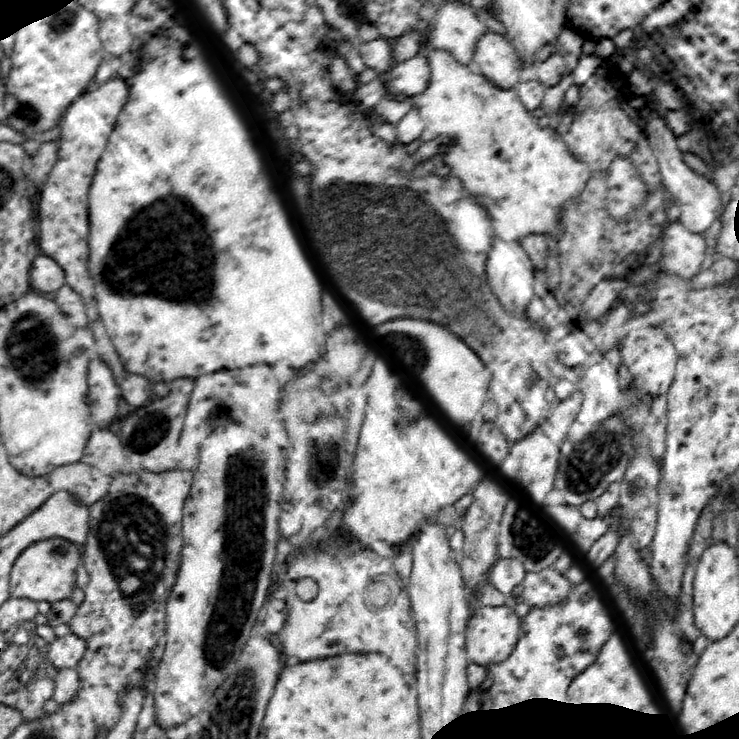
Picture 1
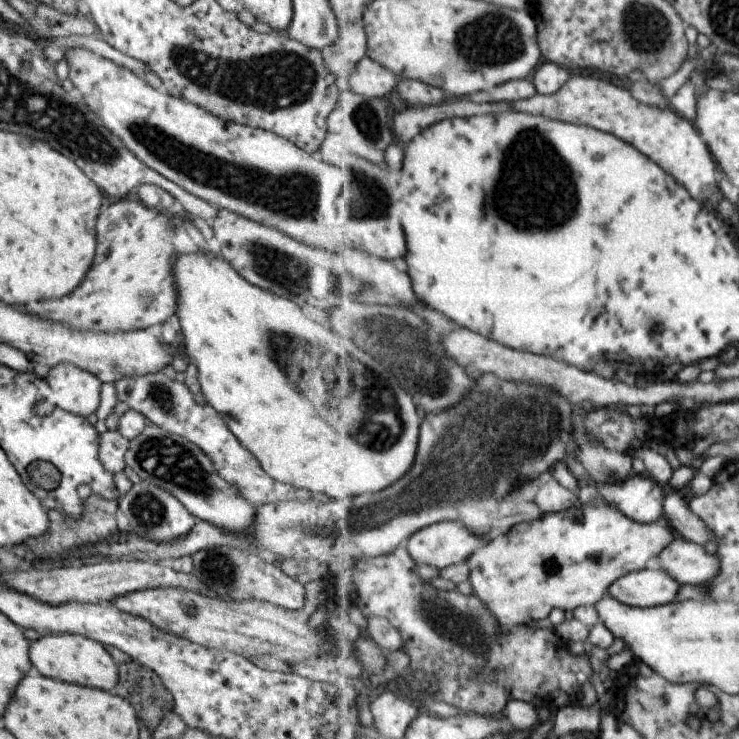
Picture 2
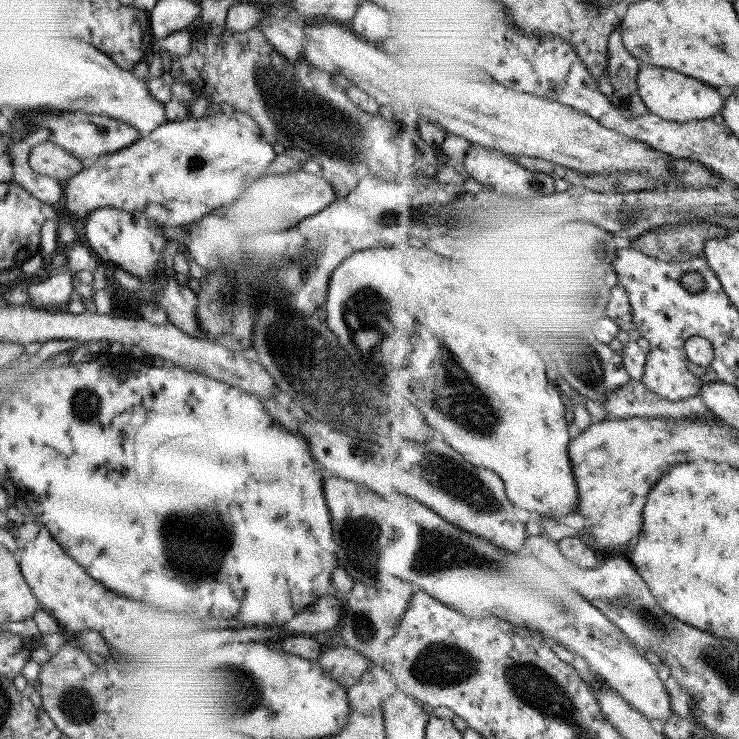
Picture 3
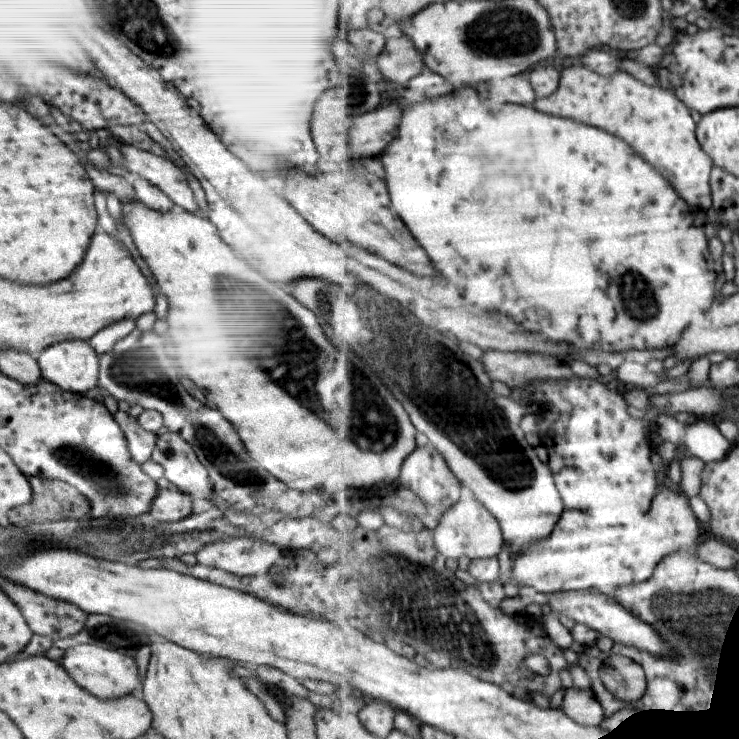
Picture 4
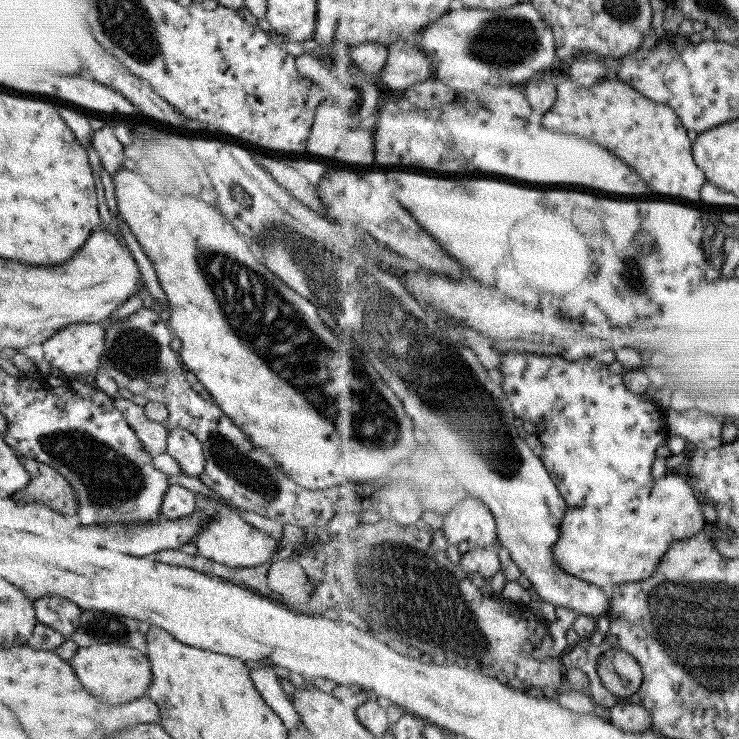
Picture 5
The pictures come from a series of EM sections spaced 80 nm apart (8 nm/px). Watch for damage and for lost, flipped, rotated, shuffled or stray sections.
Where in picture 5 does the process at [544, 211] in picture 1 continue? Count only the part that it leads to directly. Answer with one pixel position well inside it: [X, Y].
[610, 549]

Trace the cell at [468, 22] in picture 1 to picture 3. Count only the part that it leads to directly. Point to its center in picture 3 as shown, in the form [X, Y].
[46, 160]

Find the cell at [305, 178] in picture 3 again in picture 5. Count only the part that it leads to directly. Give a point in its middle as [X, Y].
[470, 521]

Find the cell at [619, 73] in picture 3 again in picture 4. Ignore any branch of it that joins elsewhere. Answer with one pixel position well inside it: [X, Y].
[130, 639]

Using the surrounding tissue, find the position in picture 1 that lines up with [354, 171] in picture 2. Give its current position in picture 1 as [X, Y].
[197, 431]

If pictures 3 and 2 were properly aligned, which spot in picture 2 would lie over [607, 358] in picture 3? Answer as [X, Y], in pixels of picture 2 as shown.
[133, 394]

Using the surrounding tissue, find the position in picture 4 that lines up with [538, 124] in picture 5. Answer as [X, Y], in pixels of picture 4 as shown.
[541, 109]

